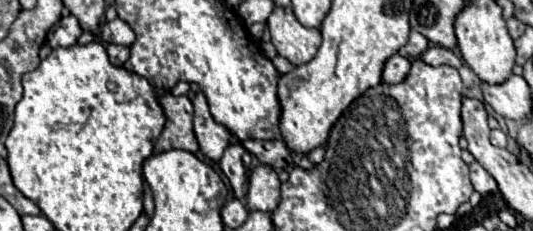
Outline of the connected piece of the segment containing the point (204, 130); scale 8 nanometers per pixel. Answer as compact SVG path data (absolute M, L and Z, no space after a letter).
M199 91L195 101L193 101L193 109L195 109L195 117L193 117L193 131L195 131L195 137L197 137L197 143L199 143L199 151L219 163L223 151L227 149L229 145L229 139L231 139L231 133L213 121L211 113L209 113L209 105L207 105L207 99L205 95Z

